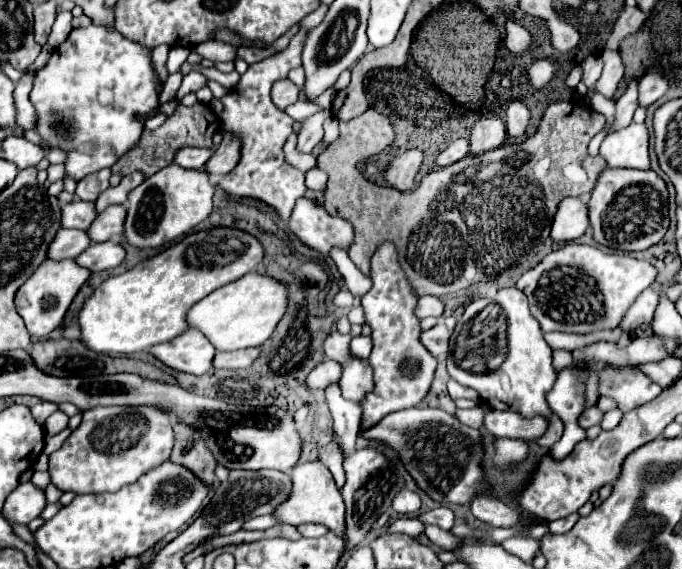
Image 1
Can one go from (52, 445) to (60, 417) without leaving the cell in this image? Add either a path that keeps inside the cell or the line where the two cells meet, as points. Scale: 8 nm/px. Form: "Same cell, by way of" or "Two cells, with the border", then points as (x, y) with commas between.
Two cells, with the border (45, 435), (59, 434), (62, 430), (64, 430), (64, 428), (68, 427)

